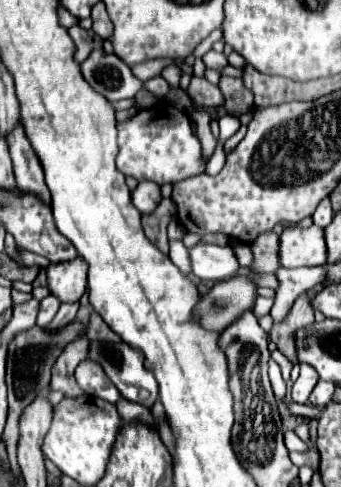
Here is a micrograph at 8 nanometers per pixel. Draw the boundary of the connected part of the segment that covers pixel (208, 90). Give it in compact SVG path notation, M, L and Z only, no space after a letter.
M192 78L188 86L188 96L194 100L196 106L202 108L214 108L214 106L224 106L224 96L218 86L210 84L206 78Z

